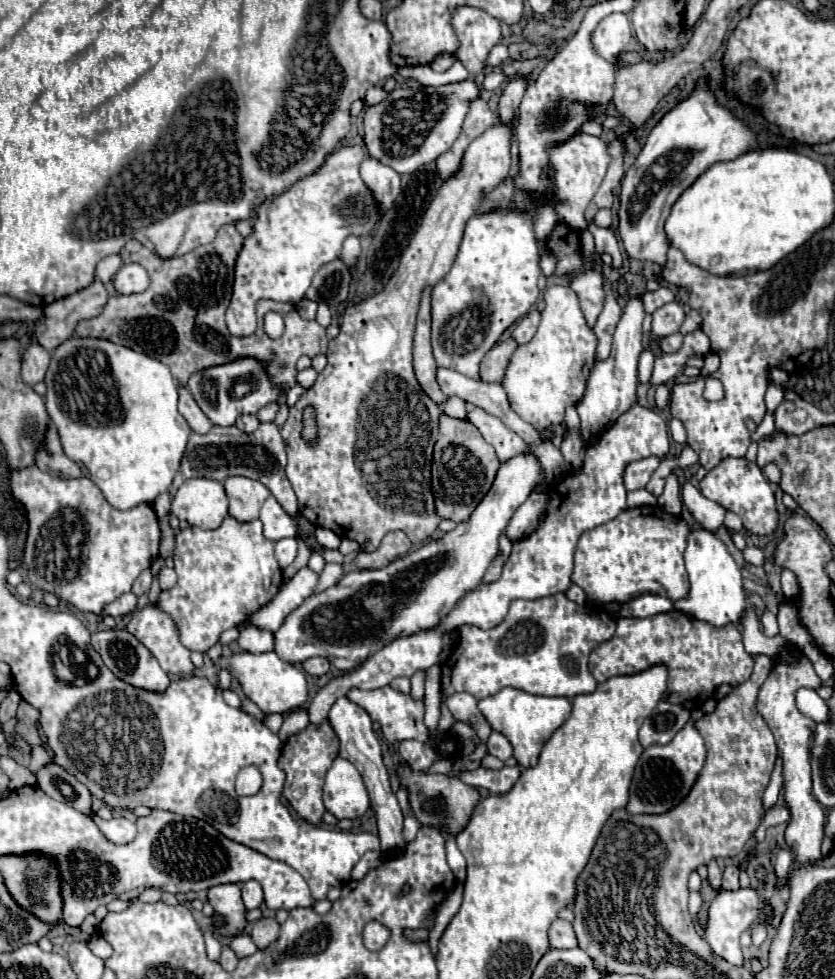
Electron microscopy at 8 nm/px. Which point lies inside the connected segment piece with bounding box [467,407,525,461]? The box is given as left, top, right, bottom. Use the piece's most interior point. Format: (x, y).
(506, 442)

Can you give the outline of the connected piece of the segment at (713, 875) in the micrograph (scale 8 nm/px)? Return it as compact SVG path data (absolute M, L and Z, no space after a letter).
M711 861L707 867L709 867L709 885L711 885L717 893L721 893L721 891L723 891L723 887L721 887L721 871L719 871L717 863Z

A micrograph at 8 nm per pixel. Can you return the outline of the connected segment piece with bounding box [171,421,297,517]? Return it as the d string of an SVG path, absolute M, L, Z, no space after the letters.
M273 421L261 423L259 429L251 437L247 437L247 433L239 431L237 427L217 427L215 425L207 435L195 435L195 433L191 435L183 463L173 479L171 493L175 493L177 487L191 477L207 477L207 479L223 481L231 475L243 475L243 477L261 481L273 493L273 497L281 503L281 507L291 517L295 517L297 515L297 497L291 489L289 479L285 477L285 463L287 463L285 443L279 433L279 427Z

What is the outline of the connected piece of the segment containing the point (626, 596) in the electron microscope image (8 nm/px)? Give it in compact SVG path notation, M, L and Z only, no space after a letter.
M661 507L625 509L615 519L585 531L575 549L571 581L597 603L627 603L643 593L667 595L673 601L689 595L689 579L683 565L689 525Z

